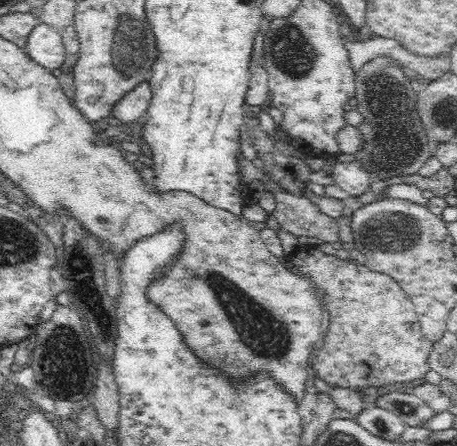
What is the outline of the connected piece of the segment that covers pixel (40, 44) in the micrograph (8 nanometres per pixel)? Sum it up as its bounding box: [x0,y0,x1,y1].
[24,22,66,69]

